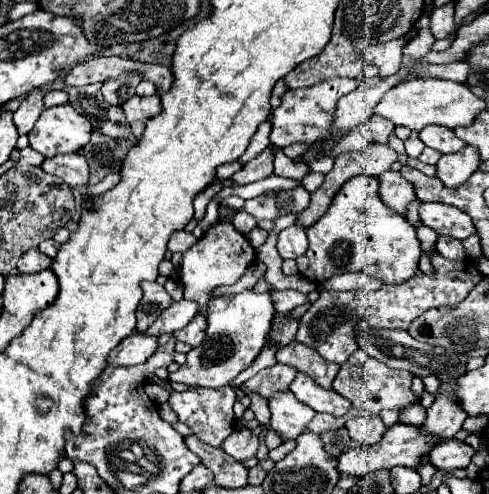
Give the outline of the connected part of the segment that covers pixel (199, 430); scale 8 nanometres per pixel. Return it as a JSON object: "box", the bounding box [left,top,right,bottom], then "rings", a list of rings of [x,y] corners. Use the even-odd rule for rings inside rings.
{"box":[168,386,236,448],"rings":[[[230,386],[219,389],[194,387],[186,392],[172,390],[170,398],[168,398],[168,404],[176,412],[178,420],[184,422],[202,442],[206,442],[214,448],[220,446],[224,442],[224,438],[228,438],[228,434],[234,430],[234,412],[232,412],[234,402],[236,402],[236,394]]]}

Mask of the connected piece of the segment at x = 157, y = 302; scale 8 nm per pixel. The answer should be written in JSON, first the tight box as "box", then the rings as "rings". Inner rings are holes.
{"box":[136,282,172,332],"rings":[[[142,282],[140,288],[144,296],[136,308],[136,330],[144,332],[172,304],[172,298],[164,290],[164,286],[156,282]]]}

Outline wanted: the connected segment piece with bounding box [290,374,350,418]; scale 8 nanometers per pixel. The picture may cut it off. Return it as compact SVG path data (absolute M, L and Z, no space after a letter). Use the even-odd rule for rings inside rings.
M296 374L294 382L290 384L290 392L306 406L316 412L328 412L336 418L344 416L350 410L350 400L340 396L334 390L322 390L316 382L310 382L306 374Z

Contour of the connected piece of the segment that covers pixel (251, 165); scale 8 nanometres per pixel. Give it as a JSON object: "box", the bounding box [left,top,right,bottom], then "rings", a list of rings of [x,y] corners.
{"box":[230,146,274,186],"rings":[[[272,146],[266,148],[264,152],[260,152],[256,158],[252,158],[250,162],[246,162],[242,166],[242,170],[238,170],[236,174],[230,176],[232,186],[244,186],[262,178],[268,178],[274,170],[274,154],[272,154]]]}

